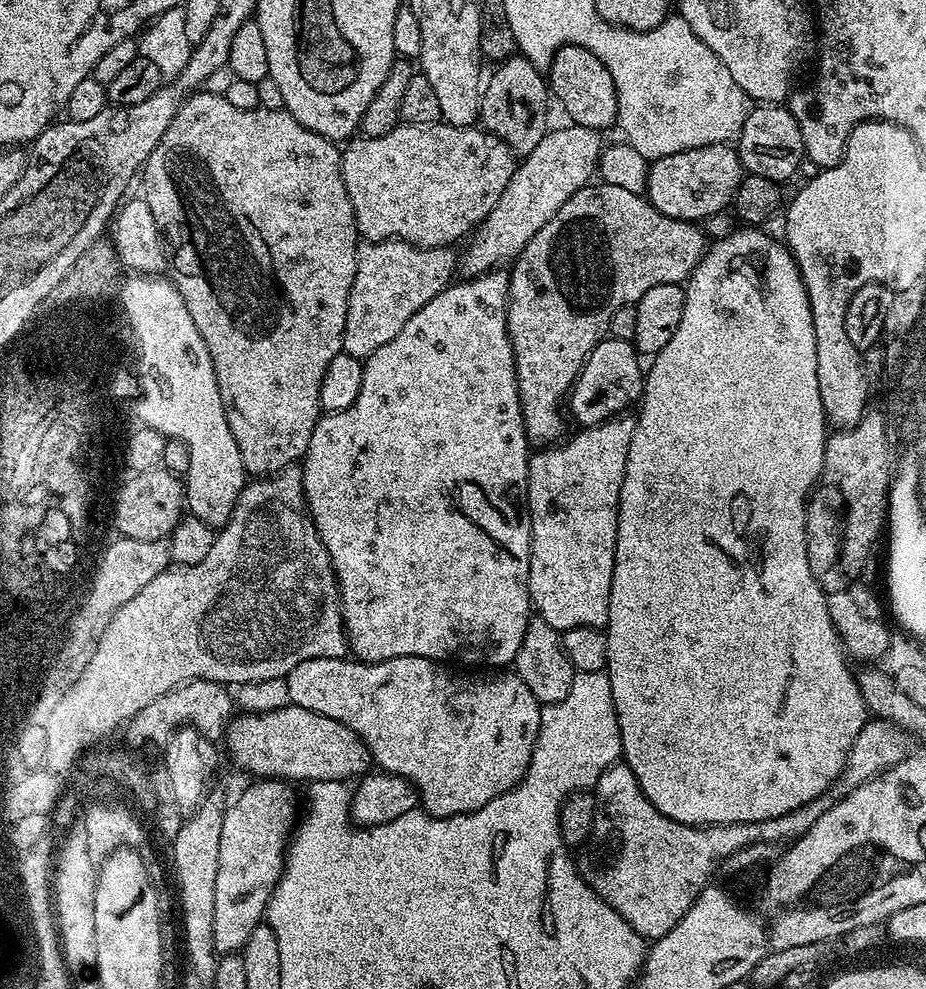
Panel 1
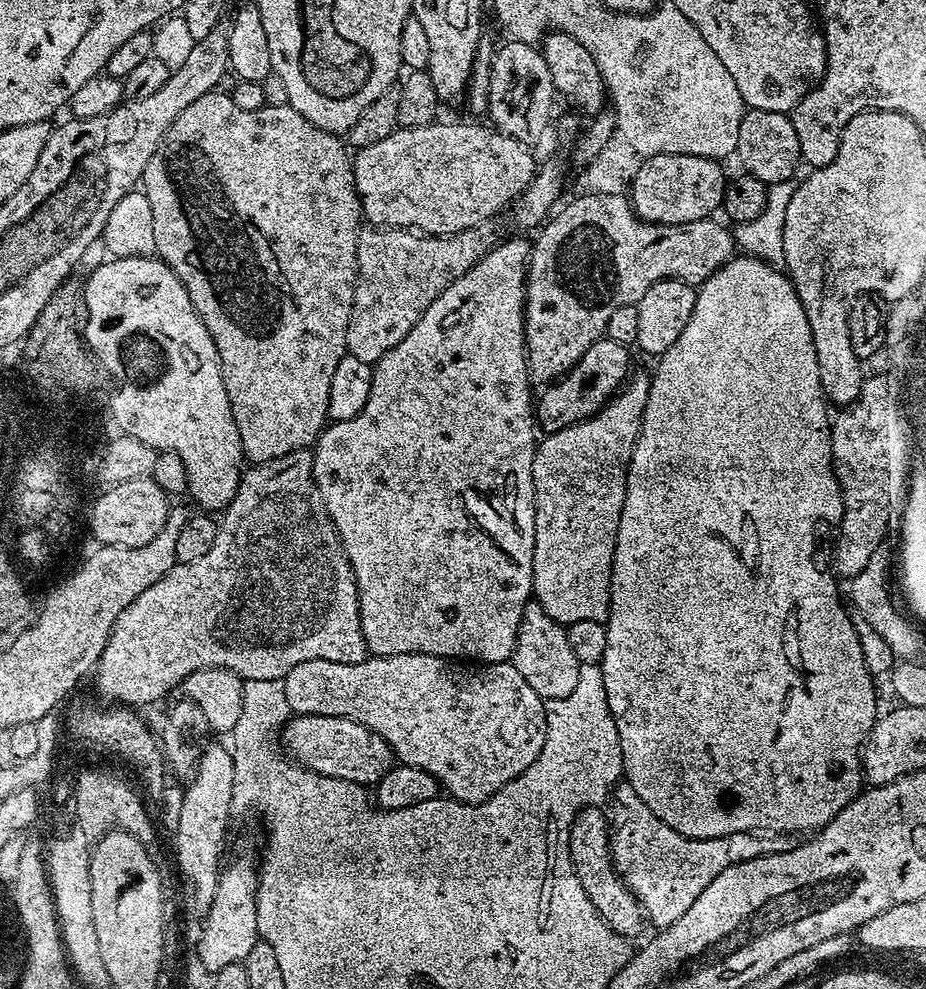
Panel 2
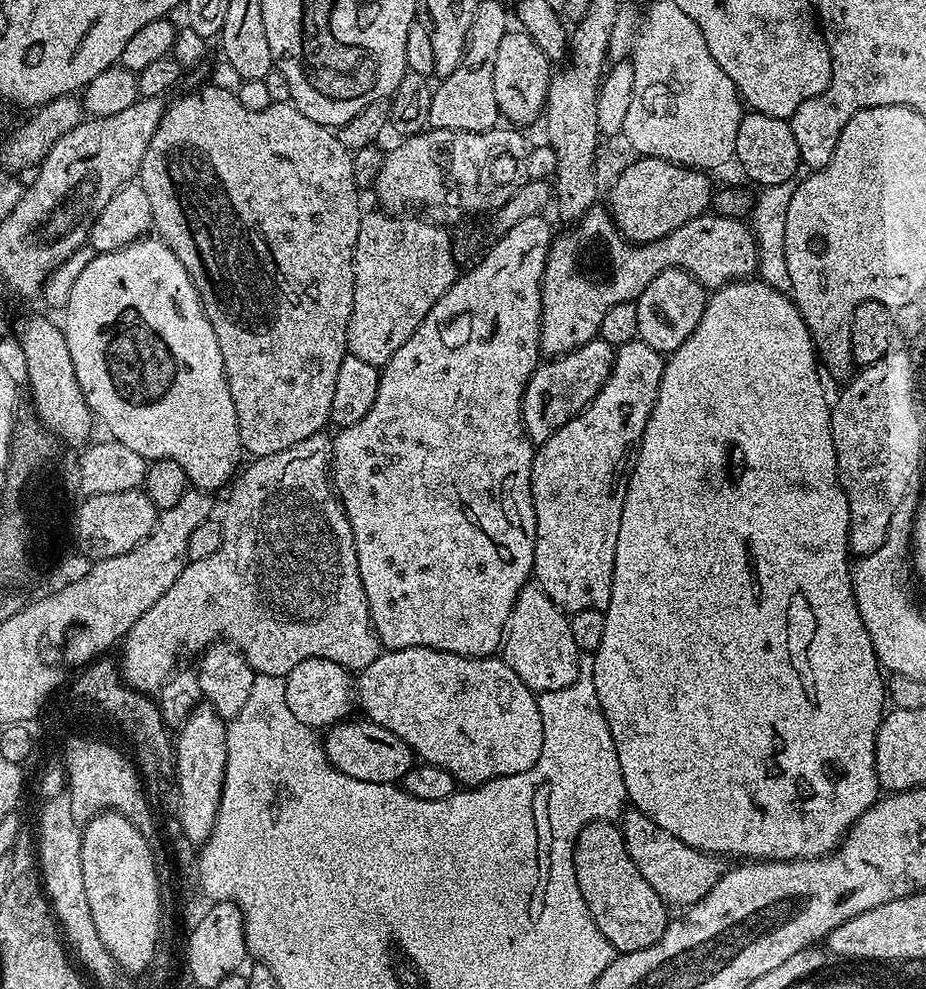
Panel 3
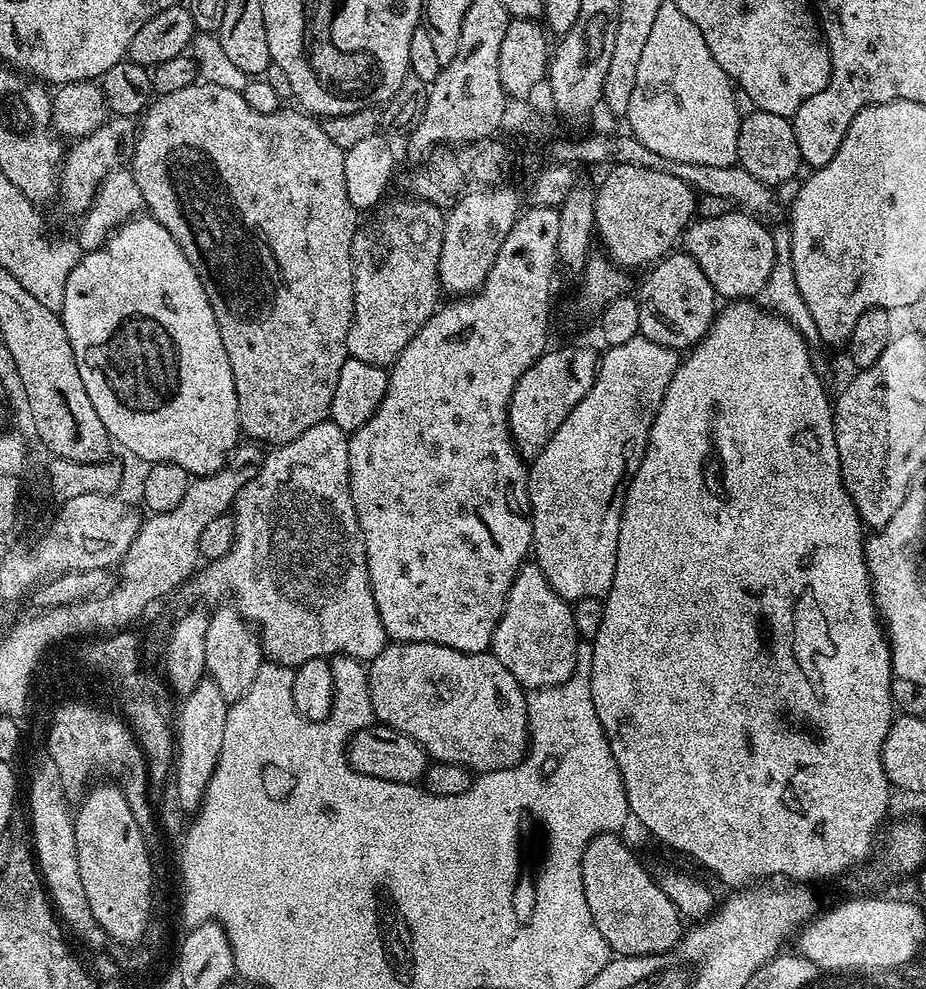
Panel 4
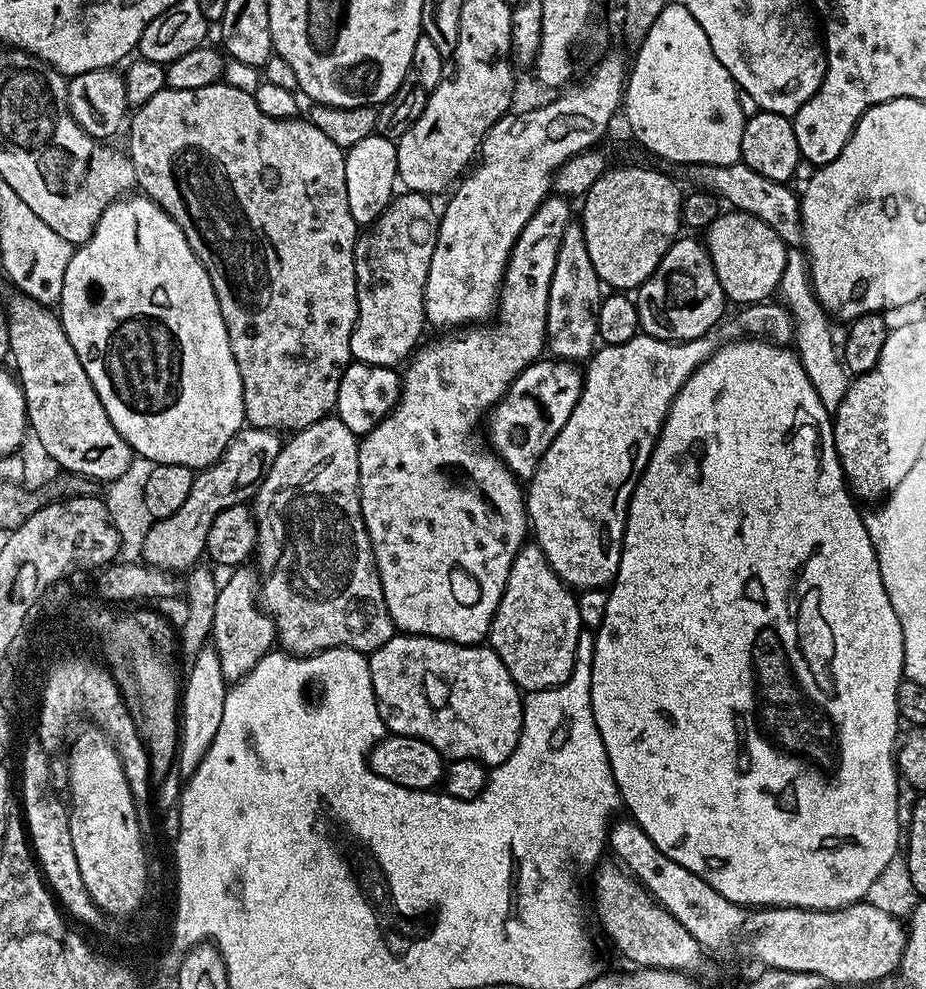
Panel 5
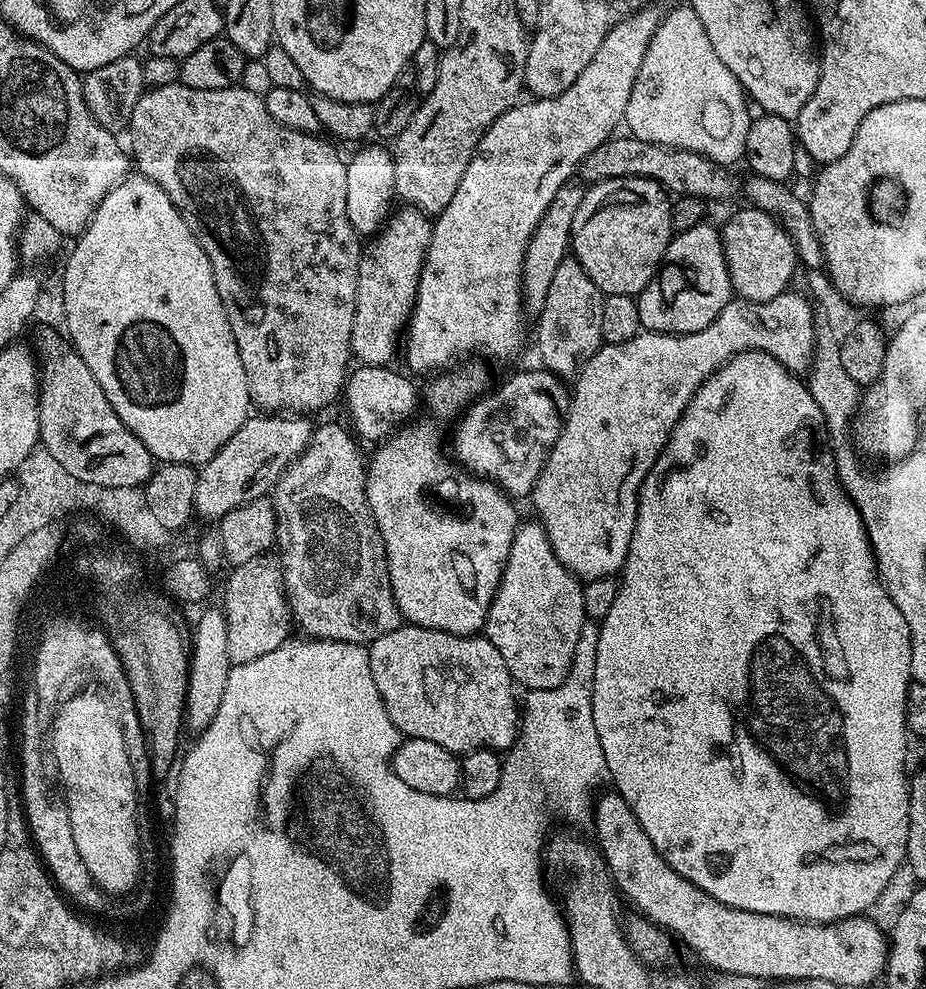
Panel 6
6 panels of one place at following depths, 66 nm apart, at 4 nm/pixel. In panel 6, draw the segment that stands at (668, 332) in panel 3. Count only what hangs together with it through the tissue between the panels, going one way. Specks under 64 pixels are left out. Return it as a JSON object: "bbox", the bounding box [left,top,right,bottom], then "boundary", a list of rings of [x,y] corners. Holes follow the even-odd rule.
{"bbox":[635,222,732,336],"boundary":[[[705,222],[673,235],[660,261],[660,269],[635,297],[635,302],[643,331],[681,336],[706,330],[732,299],[732,279],[728,273],[728,259],[724,257],[721,229]]]}

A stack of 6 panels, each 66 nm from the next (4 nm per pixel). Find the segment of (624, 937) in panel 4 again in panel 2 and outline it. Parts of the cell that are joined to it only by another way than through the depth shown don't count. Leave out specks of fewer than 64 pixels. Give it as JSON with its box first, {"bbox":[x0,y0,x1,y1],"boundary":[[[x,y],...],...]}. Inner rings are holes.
{"bbox":[568,806,646,938],"boundary":[[[600,806],[580,809],[568,831],[568,849],[574,870],[586,890],[586,898],[594,902],[594,910],[609,924],[619,936],[635,938],[646,928],[644,909],[636,900],[624,881],[616,875],[612,867],[612,846],[610,843],[610,820]]]}

